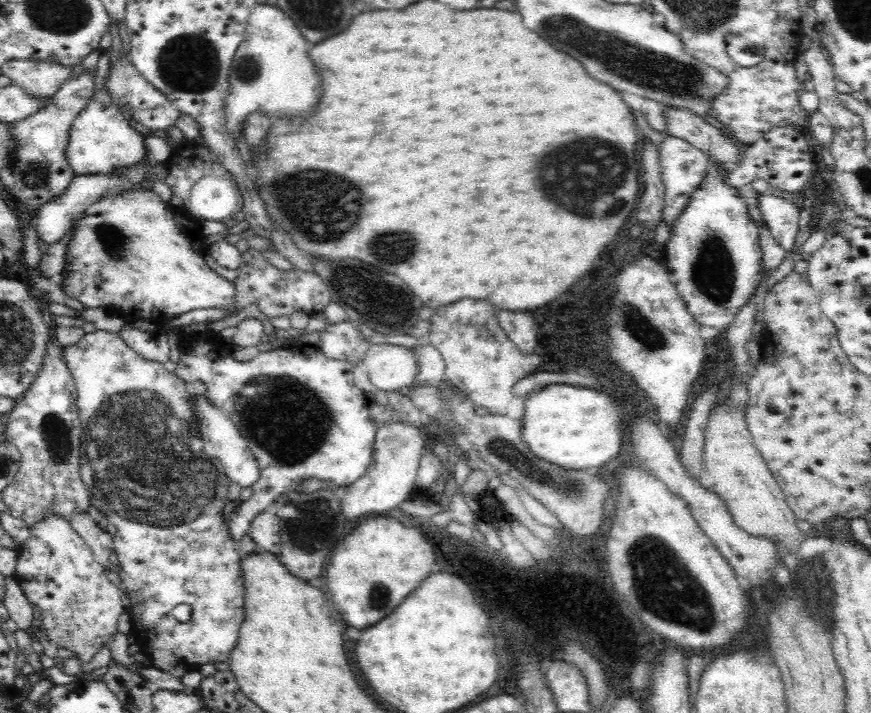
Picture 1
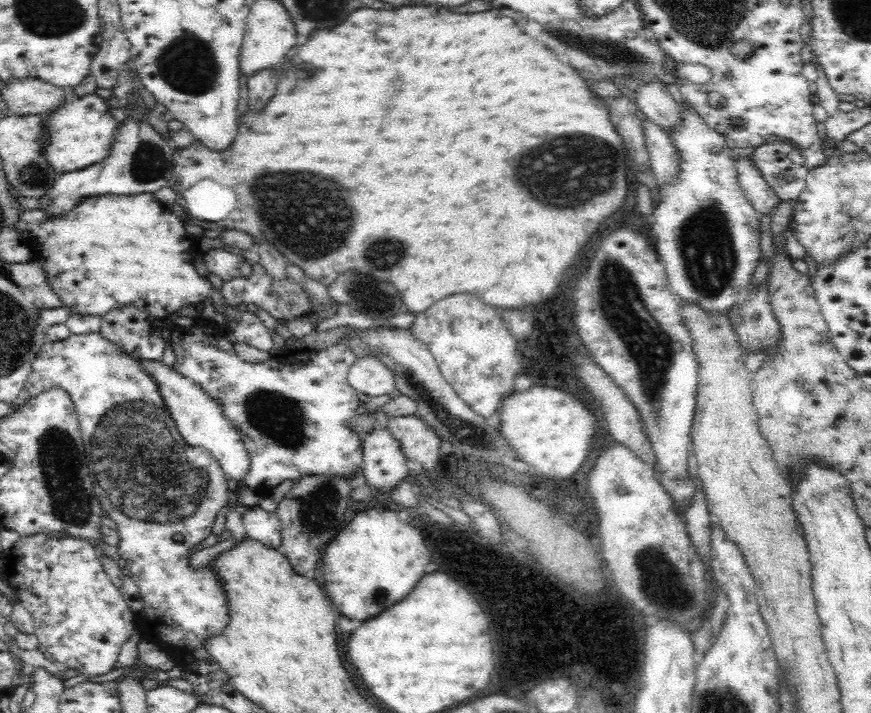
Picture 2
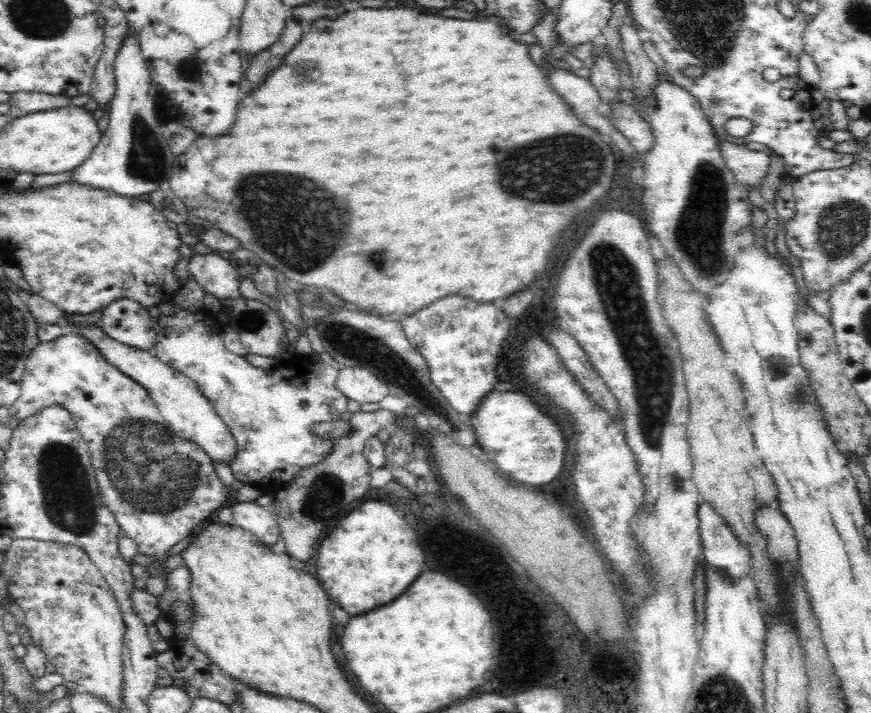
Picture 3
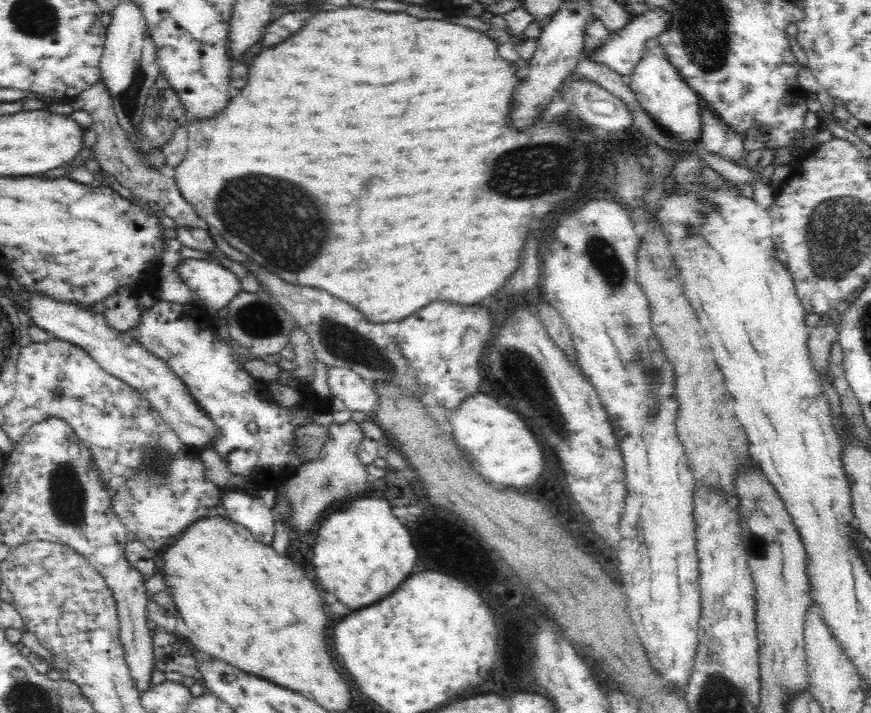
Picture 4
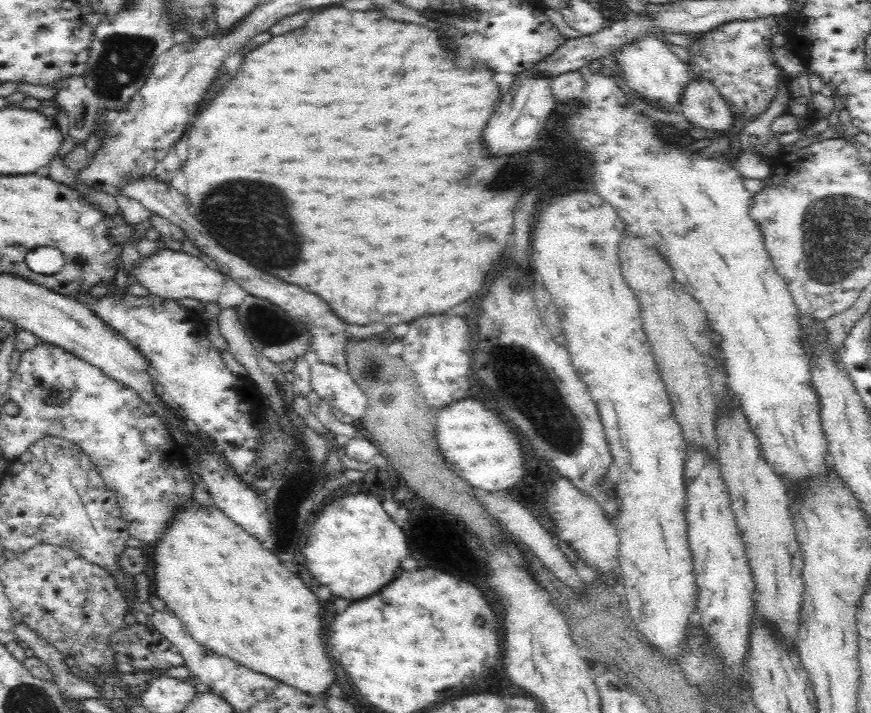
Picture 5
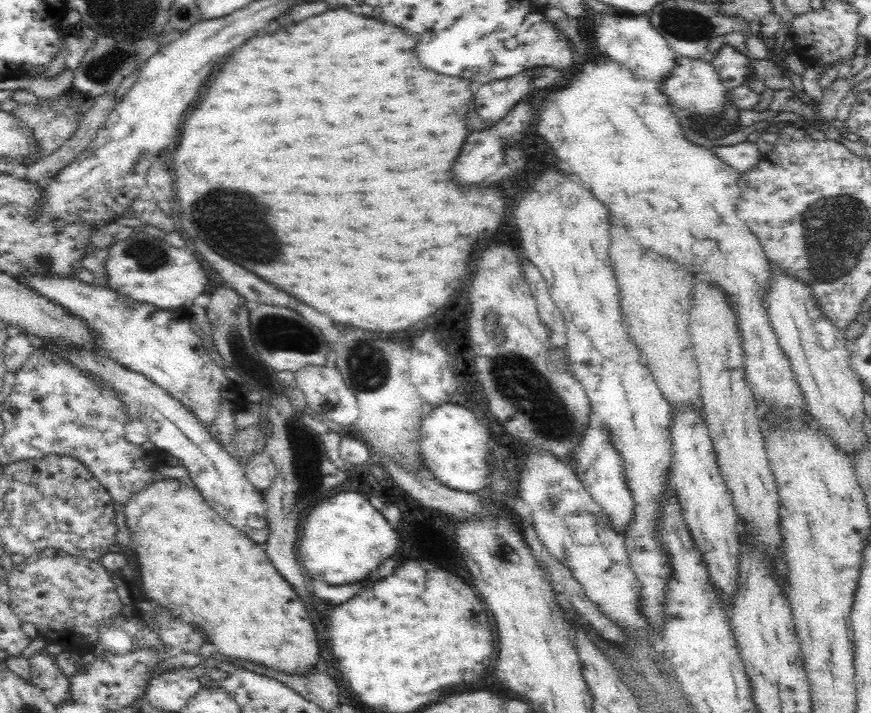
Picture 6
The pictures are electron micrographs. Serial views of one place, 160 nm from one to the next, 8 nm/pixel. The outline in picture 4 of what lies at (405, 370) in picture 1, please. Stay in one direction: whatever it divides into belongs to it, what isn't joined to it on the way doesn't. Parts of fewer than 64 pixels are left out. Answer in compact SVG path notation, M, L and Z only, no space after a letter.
M330 367L327 378L331 398L338 397L350 412L368 413L378 407L378 396L374 387L353 370Z

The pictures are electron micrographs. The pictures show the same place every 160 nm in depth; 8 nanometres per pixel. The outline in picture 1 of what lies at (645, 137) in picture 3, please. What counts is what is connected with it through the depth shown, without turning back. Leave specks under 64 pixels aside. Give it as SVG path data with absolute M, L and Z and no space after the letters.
M665 135L658 147L659 163L661 166L661 179L664 185L663 220L669 230L677 223L677 218L688 204L689 196L693 190L703 181L705 170L710 165L705 152L692 146L689 142L675 136Z

